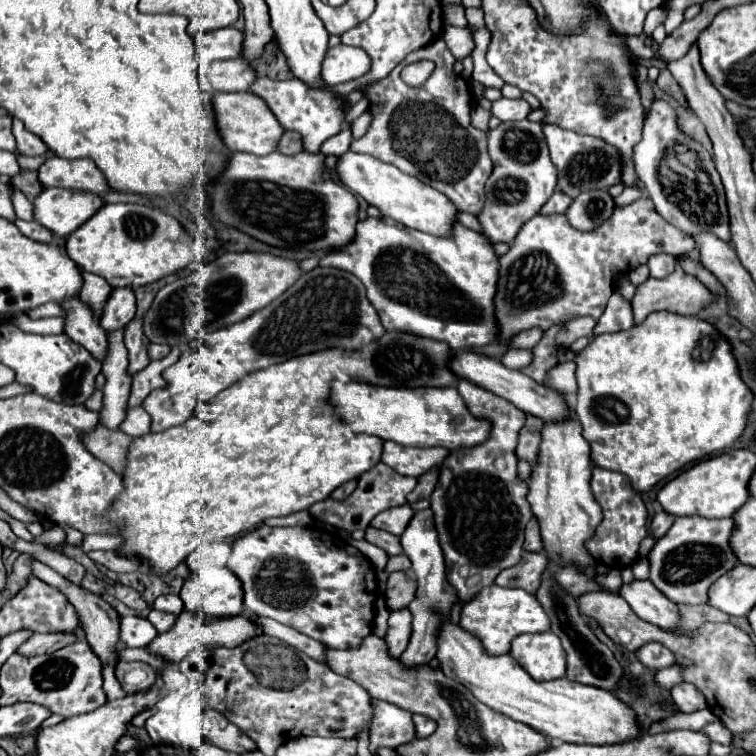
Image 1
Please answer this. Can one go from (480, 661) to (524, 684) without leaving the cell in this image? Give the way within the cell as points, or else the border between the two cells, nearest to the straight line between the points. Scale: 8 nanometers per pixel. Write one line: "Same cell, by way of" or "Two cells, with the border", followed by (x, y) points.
Same cell, by way of (500, 681)

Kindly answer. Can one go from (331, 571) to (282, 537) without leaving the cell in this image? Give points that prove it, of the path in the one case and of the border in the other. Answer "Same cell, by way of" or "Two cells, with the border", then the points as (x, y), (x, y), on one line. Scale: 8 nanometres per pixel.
Same cell, by way of (292, 535)

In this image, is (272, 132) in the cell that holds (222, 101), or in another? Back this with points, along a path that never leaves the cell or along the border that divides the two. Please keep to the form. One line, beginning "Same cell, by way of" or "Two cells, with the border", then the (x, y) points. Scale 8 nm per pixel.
Same cell, by way of (267, 136)

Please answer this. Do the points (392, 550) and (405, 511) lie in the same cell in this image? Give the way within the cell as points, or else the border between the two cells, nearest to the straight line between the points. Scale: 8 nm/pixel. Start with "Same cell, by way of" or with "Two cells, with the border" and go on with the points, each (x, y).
Two cells, with the border (371, 525), (373, 526), (373, 528), (384, 530), (385, 532), (400, 537)

